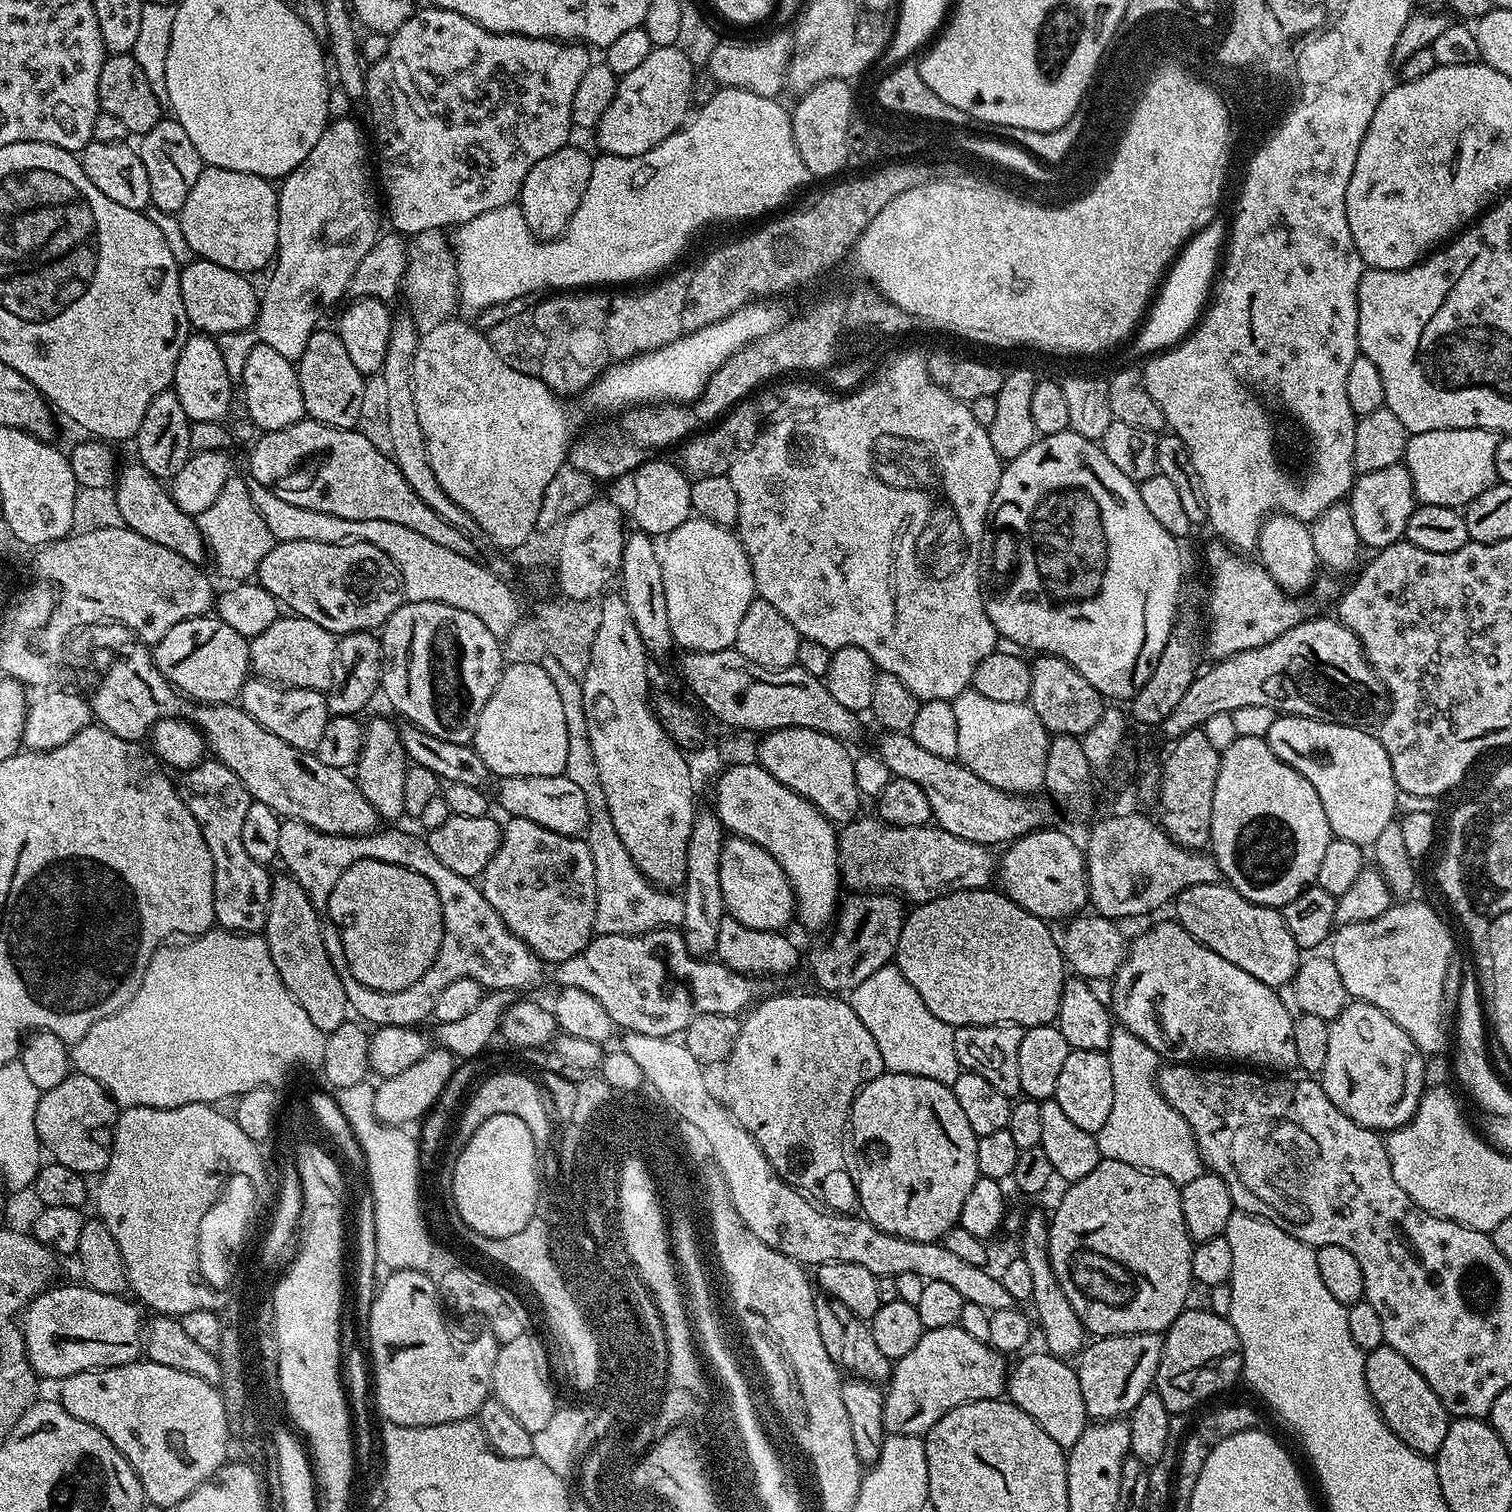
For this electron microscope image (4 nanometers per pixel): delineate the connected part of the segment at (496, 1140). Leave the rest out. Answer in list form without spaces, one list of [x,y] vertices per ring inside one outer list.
[[[494,1114],[494,1118],[486,1118],[486,1122],[474,1130],[470,1142],[465,1143],[453,1168],[452,1201],[459,1219],[478,1234],[486,1234],[490,1238],[518,1234],[518,1230],[522,1230],[522,1226],[526,1226],[534,1214],[538,1191],[536,1155],[538,1149],[532,1131],[526,1122],[522,1122],[522,1118],[514,1118],[514,1114]]]

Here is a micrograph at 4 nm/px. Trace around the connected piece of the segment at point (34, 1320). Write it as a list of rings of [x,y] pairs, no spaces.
[[[83,1283],[64,1284],[47,1288],[42,1294],[34,1297],[22,1313],[22,1327],[26,1354],[30,1366],[37,1377],[62,1382],[68,1376],[79,1372],[90,1372],[97,1368],[113,1368],[123,1364],[131,1364],[142,1356],[142,1320],[140,1324],[139,1303],[131,1299],[123,1300],[123,1295],[114,1293],[99,1293]]]

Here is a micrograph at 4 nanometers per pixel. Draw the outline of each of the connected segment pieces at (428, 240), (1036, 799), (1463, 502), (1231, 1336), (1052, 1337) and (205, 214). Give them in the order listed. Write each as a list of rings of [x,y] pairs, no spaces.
[[[443,231],[423,232],[411,237],[407,245],[408,273],[404,275],[402,294],[408,298],[407,315],[417,328],[427,330],[453,315],[456,253],[452,250],[449,237]]]
[[[884,732],[881,737],[878,755],[891,775],[906,778],[906,782],[914,782],[914,786],[922,786],[922,794],[926,794],[926,802],[930,802],[935,827],[954,834],[954,838],[962,838],[971,844],[1004,846],[1027,832],[1035,832],[1053,823],[1051,799],[1043,800],[1044,796],[1040,794],[1007,792],[998,786],[990,786],[990,782],[982,782],[982,778],[959,759],[938,758],[938,754],[922,750],[909,733]]]
[[[1451,428],[1413,432],[1402,461],[1412,479],[1412,489],[1420,504],[1463,509],[1482,490],[1497,483],[1494,454],[1501,437],[1481,428]]]
[[[1189,1307],[1163,1333],[1164,1349],[1158,1362],[1154,1391],[1166,1402],[1170,1414],[1188,1412],[1195,1404],[1224,1392],[1241,1379],[1244,1355],[1240,1339],[1227,1316],[1214,1314],[1207,1307]]]
[[[1032,1212],[1025,1218],[1024,1225],[1020,1228],[1019,1255],[1026,1262],[1026,1266],[1030,1266],[1034,1286],[1030,1307],[1036,1311],[1034,1320],[1038,1325],[1039,1335],[1040,1332],[1044,1335],[1043,1347],[1054,1356],[1076,1358],[1086,1347],[1086,1329],[1078,1314],[1074,1314],[1074,1306],[1070,1306],[1062,1286],[1058,1286],[1058,1278],[1048,1260],[1048,1222],[1049,1217],[1040,1212]]]
[[[201,167],[198,182],[194,182],[178,213],[192,253],[235,272],[253,274],[267,269],[277,259],[279,246],[277,193],[277,185],[264,176]]]

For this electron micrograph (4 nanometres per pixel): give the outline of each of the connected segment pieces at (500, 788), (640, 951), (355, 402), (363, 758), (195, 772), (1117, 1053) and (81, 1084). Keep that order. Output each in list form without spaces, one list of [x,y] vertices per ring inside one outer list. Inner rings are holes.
[[[568,775],[563,776],[506,776],[499,781],[500,784],[496,788],[496,796],[494,792],[494,800],[500,803],[500,808],[504,812],[509,812],[507,815],[512,818],[526,818],[530,822],[538,822],[538,826],[546,826],[546,830],[554,830],[563,836],[580,836],[585,831],[588,824],[588,816],[586,810],[586,797],[582,794],[582,786],[577,786],[575,782],[570,782]]]
[[[669,927],[639,936],[597,935],[578,954],[555,965],[550,978],[557,982],[557,987],[585,990],[597,998],[617,1029],[655,1036],[675,1037],[683,1033],[689,1022],[698,1014],[739,1017],[745,1010],[753,1007],[757,998],[765,995],[764,988],[760,985],[763,983],[757,982],[753,977],[730,970],[714,958],[693,956],[685,944],[682,932]]]
[[[336,330],[313,332],[306,350],[296,364],[298,382],[302,386],[302,402],[307,419],[335,428],[355,429],[364,412],[364,382],[366,376],[359,372],[346,354],[342,338]]]
[[[372,720],[366,724],[364,745],[354,765],[354,779],[362,790],[366,802],[374,806],[381,821],[400,822],[396,820],[405,819],[404,783],[406,783],[406,770],[409,767],[408,755],[400,741],[400,728],[392,725],[388,720]]]
[[[204,758],[187,769],[178,780],[182,802],[194,814],[194,822],[206,838],[210,858],[214,862],[214,914],[223,931],[237,934],[260,934],[264,931],[270,906],[272,876],[263,864],[254,862],[242,846],[242,818],[254,803],[251,794],[242,786],[238,774],[215,758]]]
[[[1121,1027],[1113,1031],[1107,1053],[1110,1075],[1114,1078],[1114,1106],[1106,1118],[1106,1126],[1095,1133],[1101,1157],[1176,1177],[1181,1185],[1190,1182],[1198,1175],[1200,1153],[1196,1151],[1196,1139],[1186,1118],[1166,1102],[1156,1085],[1156,1074],[1162,1067],[1161,1056],[1150,1050],[1142,1038]]]
[[[77,1072],[69,1073],[66,1079],[41,1093],[38,1107],[35,1110],[34,1126],[39,1136],[41,1147],[51,1156],[55,1163],[64,1165],[83,1176],[99,1175],[109,1164],[112,1153],[113,1130],[119,1116],[119,1105],[112,1096],[94,1078],[89,1078]]]

